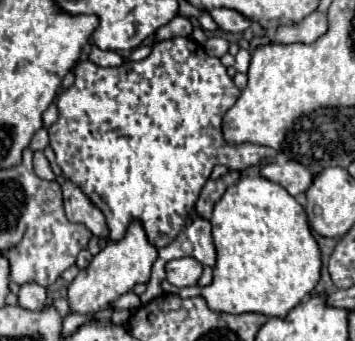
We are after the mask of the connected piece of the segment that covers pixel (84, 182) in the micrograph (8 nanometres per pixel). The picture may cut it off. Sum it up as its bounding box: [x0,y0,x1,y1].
[48,38,278,246]

